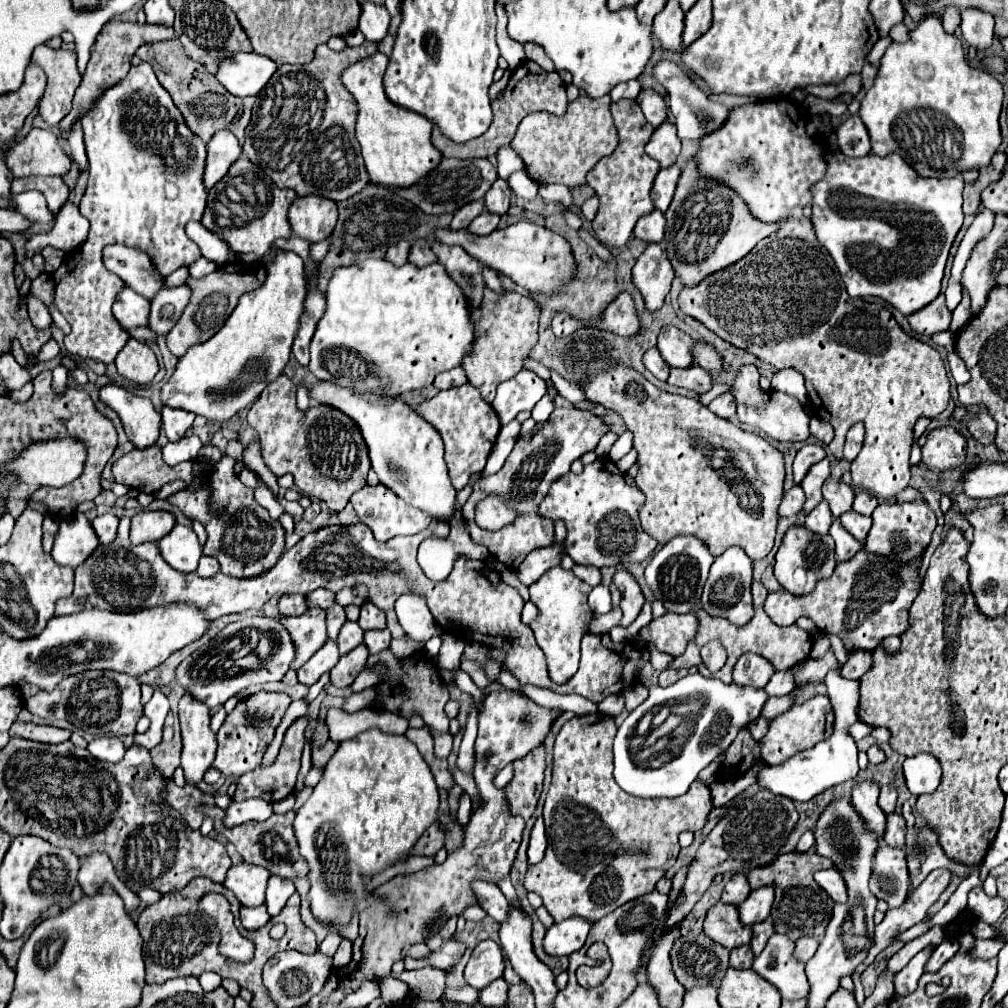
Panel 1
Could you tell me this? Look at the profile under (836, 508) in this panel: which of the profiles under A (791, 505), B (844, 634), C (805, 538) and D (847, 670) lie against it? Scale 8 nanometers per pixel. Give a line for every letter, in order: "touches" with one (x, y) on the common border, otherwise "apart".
A: apart
B: apart
C: apart
D: apart

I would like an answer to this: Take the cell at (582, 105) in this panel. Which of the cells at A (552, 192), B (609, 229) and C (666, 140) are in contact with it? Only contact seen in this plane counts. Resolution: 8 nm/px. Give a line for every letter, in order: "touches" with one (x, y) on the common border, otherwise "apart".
A: touches (557, 183)
B: touches (616, 145)
C: apart

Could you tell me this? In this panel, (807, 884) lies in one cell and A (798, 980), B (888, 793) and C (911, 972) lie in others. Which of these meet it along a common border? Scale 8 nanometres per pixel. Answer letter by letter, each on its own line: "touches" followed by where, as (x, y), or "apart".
A: touches (787, 935)
B: apart
C: apart

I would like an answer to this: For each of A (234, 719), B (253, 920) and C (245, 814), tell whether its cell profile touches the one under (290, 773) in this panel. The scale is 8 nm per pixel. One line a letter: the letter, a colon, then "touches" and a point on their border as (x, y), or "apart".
A: touches (248, 771)
B: apart
C: touches (253, 797)

